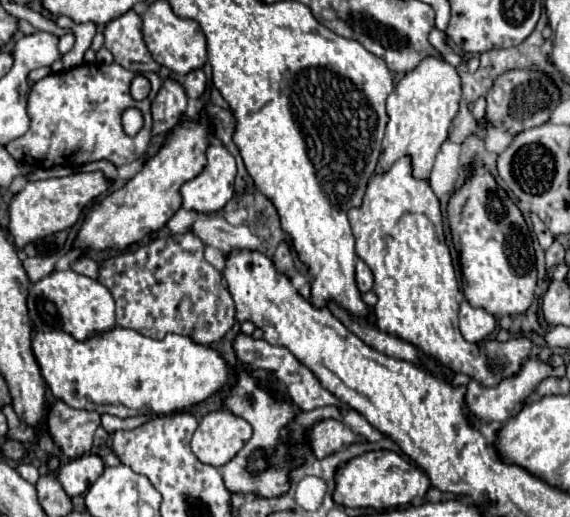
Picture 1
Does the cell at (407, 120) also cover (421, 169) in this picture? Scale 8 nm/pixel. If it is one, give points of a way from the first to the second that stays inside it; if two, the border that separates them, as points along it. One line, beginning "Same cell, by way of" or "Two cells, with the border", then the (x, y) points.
Same cell, by way of (423, 133), (425, 157)

